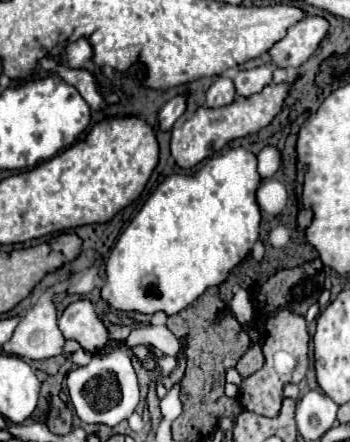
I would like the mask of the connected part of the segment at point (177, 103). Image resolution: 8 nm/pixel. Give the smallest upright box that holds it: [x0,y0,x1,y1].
[159,94,187,130]

